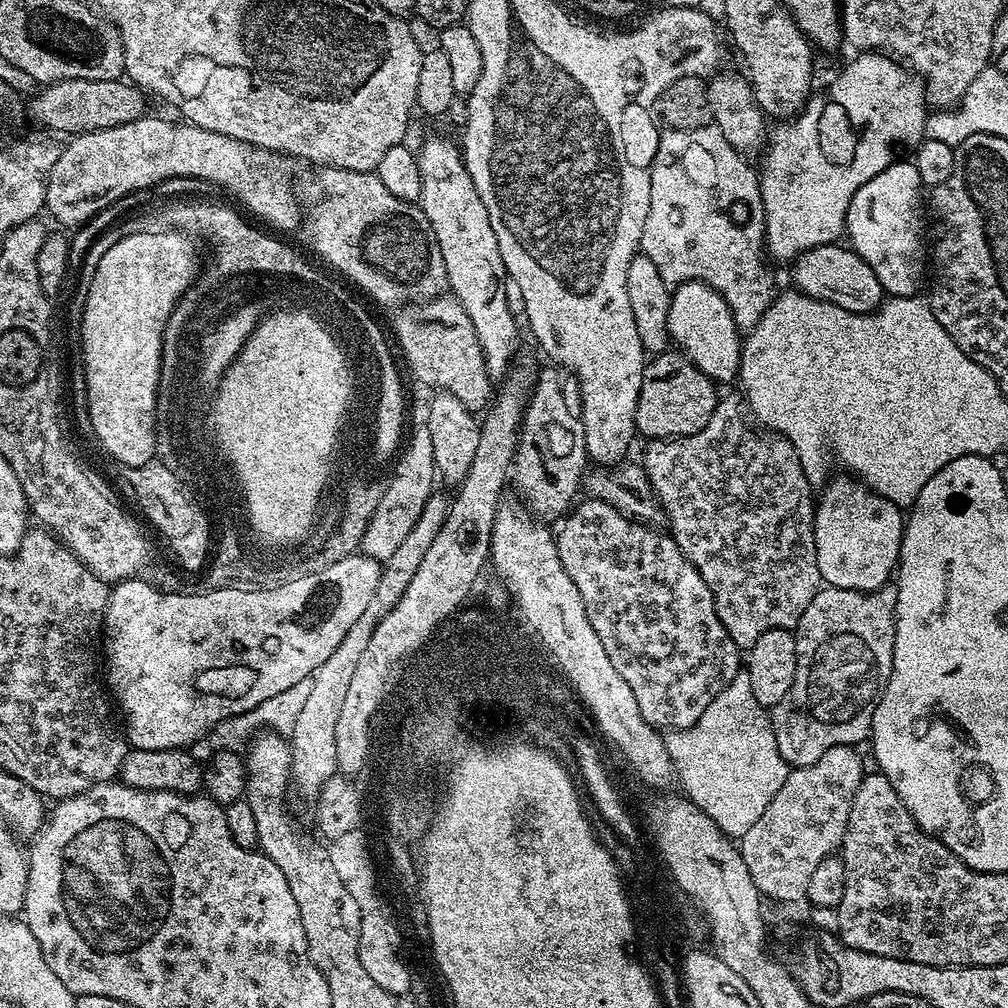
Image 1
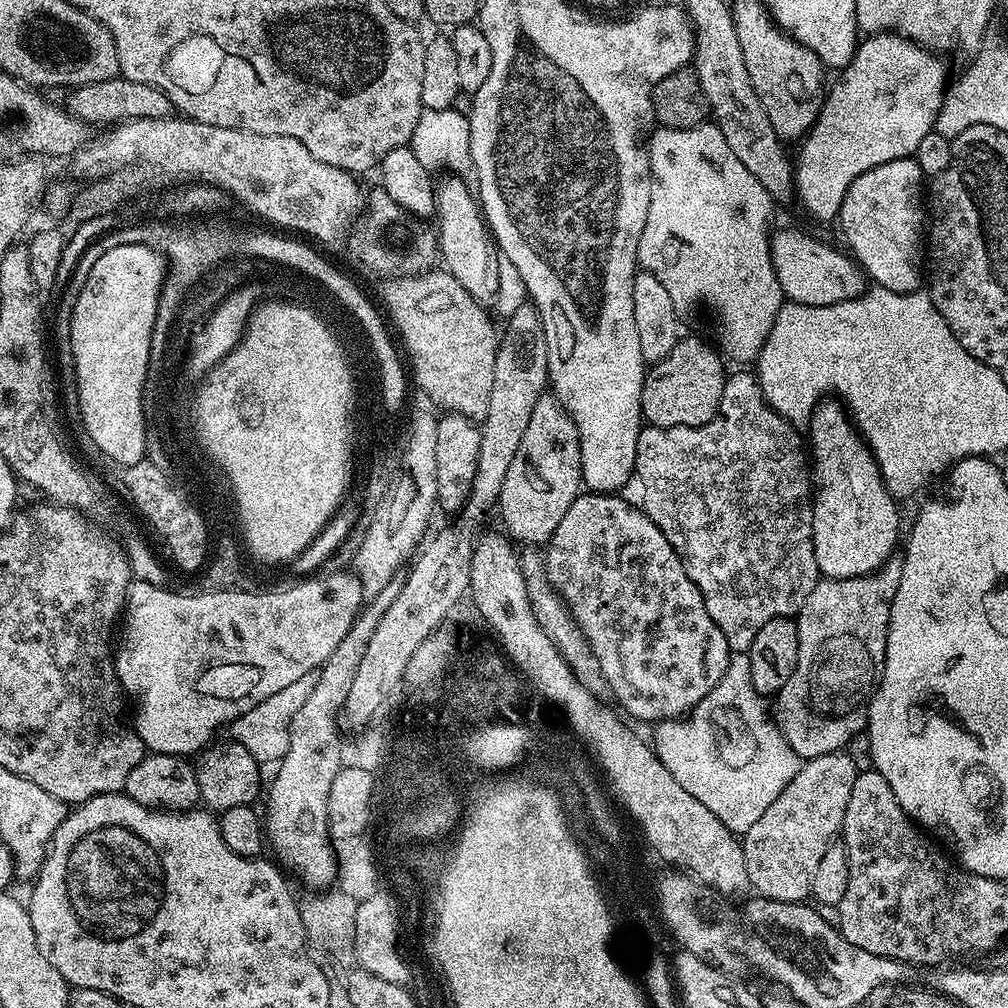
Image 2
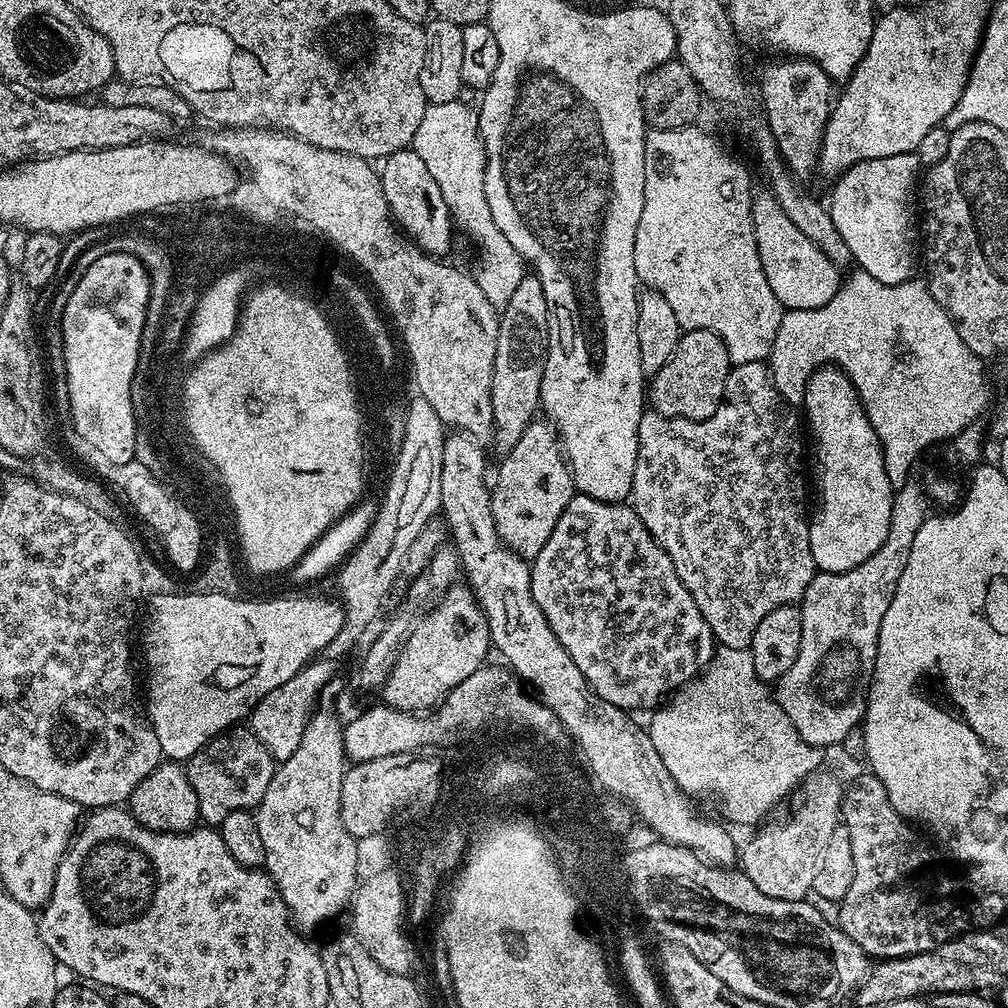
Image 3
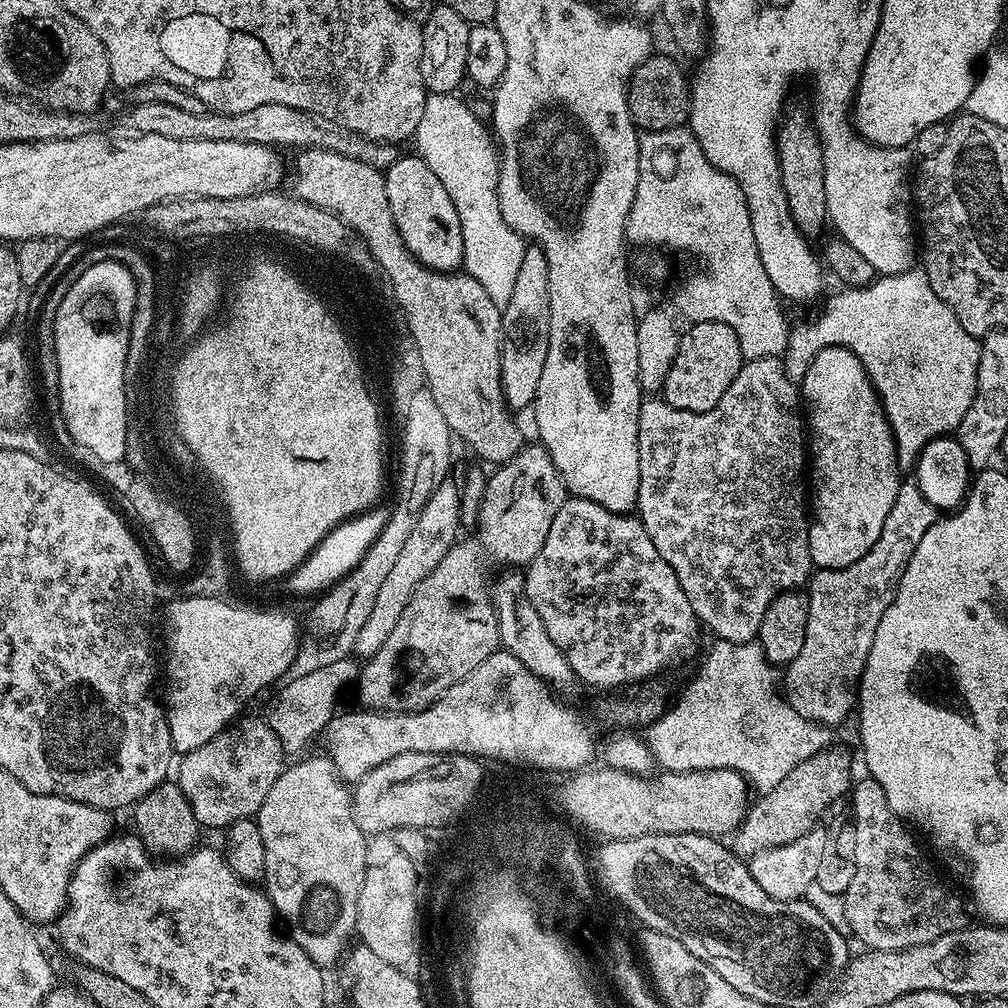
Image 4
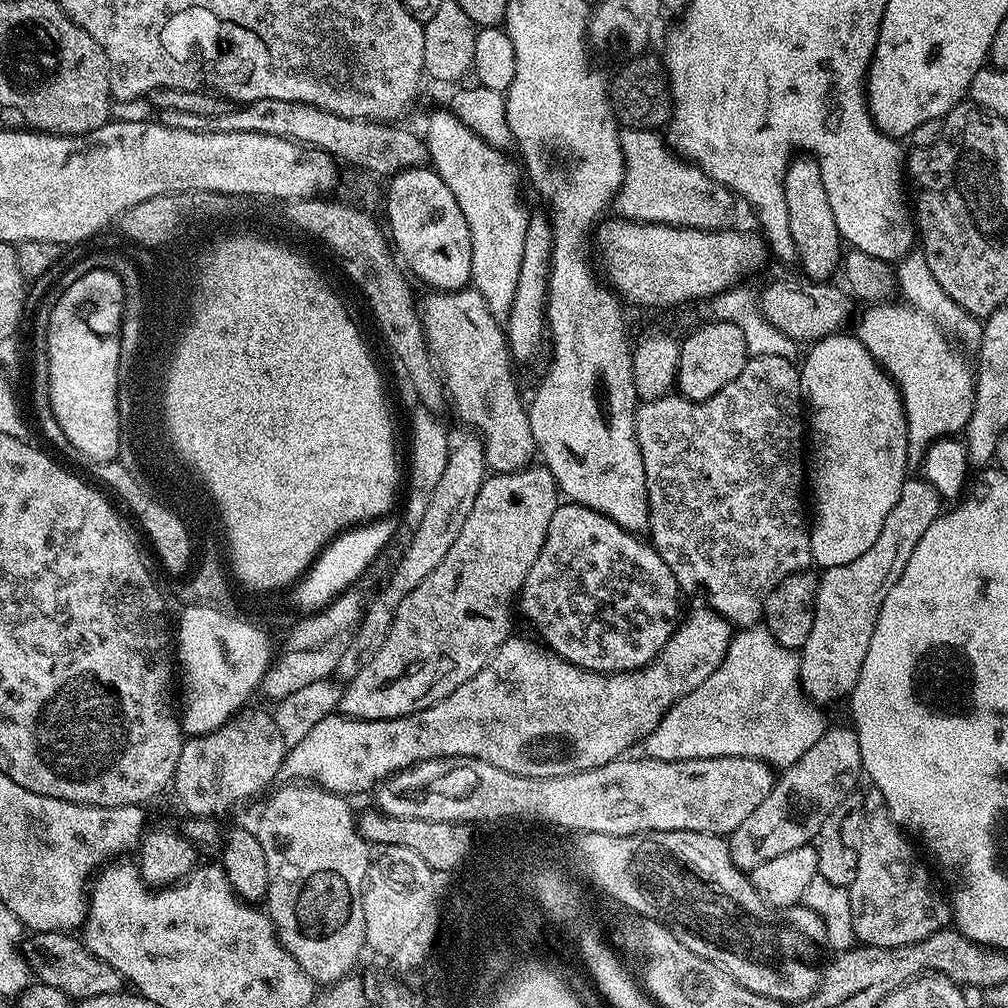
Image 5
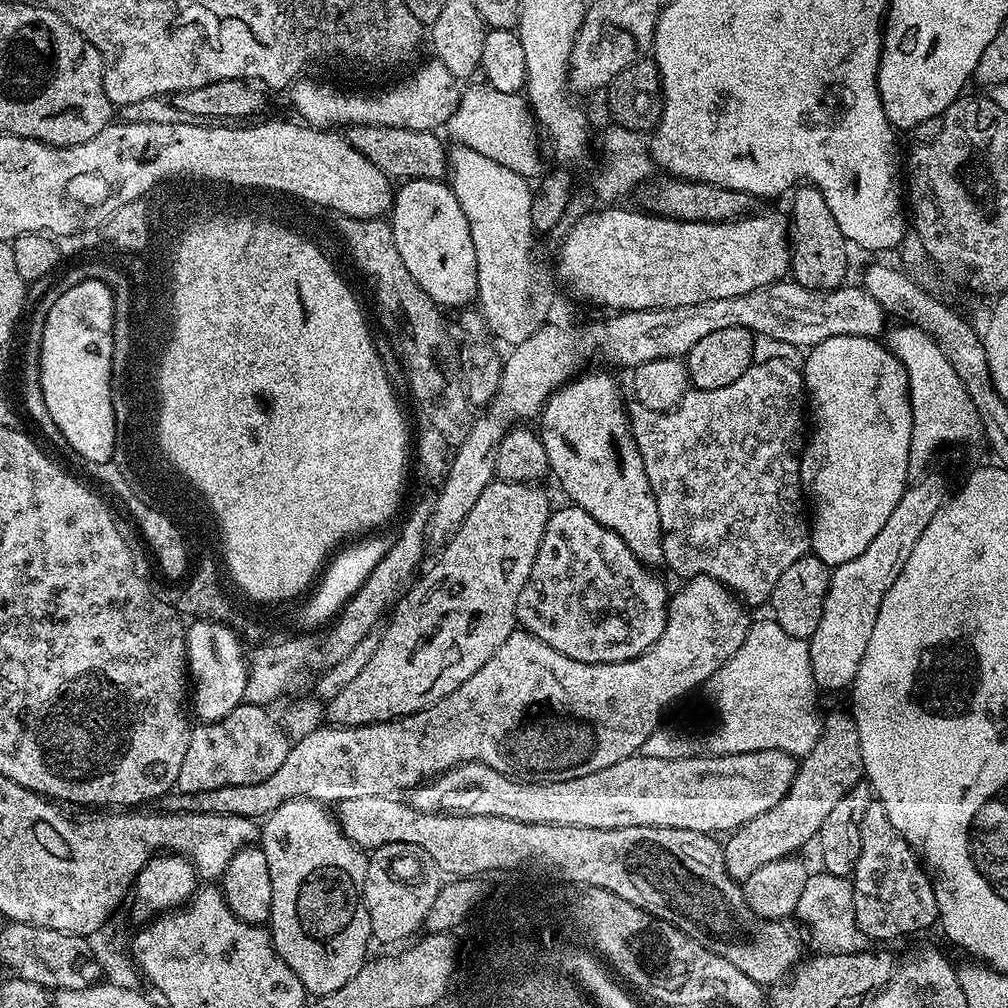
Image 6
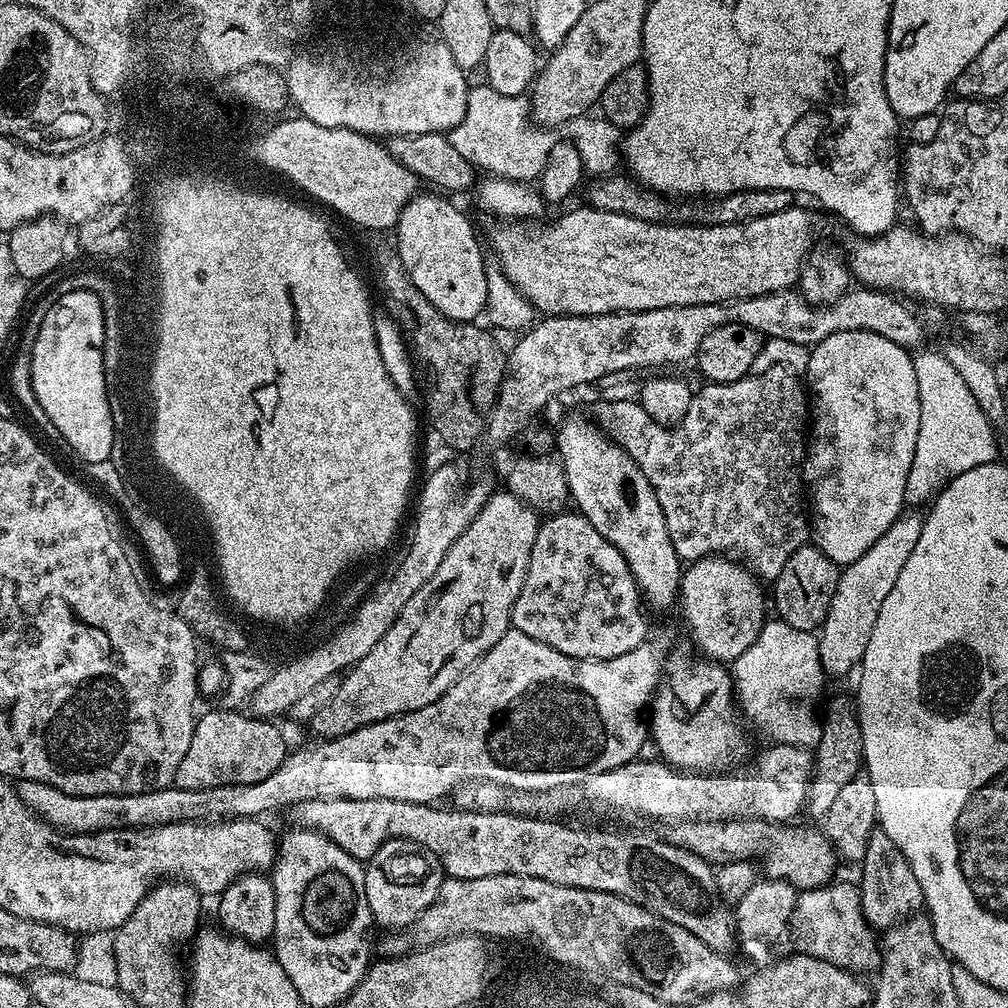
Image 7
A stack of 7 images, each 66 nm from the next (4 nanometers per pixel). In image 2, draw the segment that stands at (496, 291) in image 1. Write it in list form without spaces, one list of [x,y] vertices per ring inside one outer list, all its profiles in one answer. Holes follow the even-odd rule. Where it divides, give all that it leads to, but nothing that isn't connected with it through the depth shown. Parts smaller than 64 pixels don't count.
[[[445,175],[444,181],[436,184],[436,215],[434,228],[438,233],[438,256],[443,267],[466,286],[473,298],[492,302],[498,290],[498,249],[494,237],[488,231],[481,205],[473,191],[463,184],[457,175]]]

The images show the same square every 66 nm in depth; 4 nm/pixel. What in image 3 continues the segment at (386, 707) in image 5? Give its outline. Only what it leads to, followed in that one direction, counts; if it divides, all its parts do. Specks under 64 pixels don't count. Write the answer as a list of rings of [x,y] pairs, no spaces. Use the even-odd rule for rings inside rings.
[[[537,418],[518,438],[518,446],[510,450],[510,454],[499,461],[500,469],[496,472],[496,484],[491,485],[492,514],[494,526],[500,535],[501,542],[507,548],[512,548],[516,553],[525,558],[534,558],[542,546],[546,546],[546,538],[554,534],[554,526],[558,526],[558,518],[562,510],[572,500],[574,485],[572,483],[572,471],[568,468],[567,459],[558,443],[555,428],[551,423]],[[457,582],[451,585],[448,591],[436,601],[433,608],[429,608],[412,625],[408,641],[400,648],[394,666],[384,680],[383,703],[387,707],[395,708],[397,712],[427,713],[429,710],[435,709],[436,705],[448,695],[448,692],[454,690],[454,686],[458,686],[458,682],[470,678],[470,674],[474,674],[474,670],[481,668],[489,659],[488,652],[490,653],[490,637],[484,612],[477,604],[476,596],[467,583]]]

